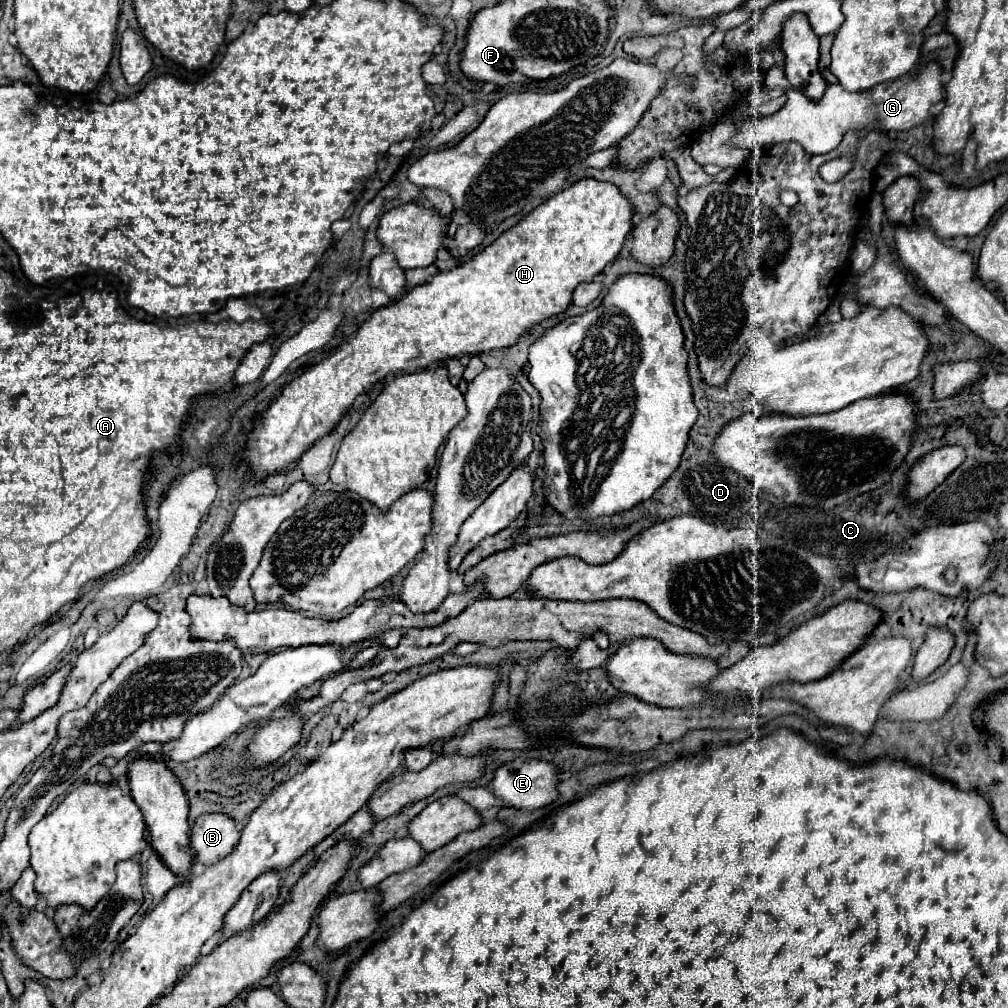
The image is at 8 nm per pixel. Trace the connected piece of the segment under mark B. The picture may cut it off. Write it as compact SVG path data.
M206 813L192 825L192 849L196 851L196 863L214 865L224 859L238 843L240 831L236 821L226 813Z

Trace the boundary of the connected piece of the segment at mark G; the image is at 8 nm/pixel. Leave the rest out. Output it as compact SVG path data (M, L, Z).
M785 63L773 65L769 71L766 71L766 79L764 81L768 88L781 88L786 87L787 101L786 105L774 113L774 115L768 115L768 117L762 117L762 119L748 119L742 123L742 127L736 131L736 135L732 137L732 145L734 147L740 147L740 149L768 149L776 143L782 143L782 141L796 141L800 143L808 153L816 153L816 155L822 155L822 153L828 153L832 151L834 147L840 145L842 137L846 131L850 129L880 129L880 131L906 131L906 129L912 129L916 125L920 125L926 117L928 117L928 109L938 103L942 99L942 69L938 63L928 63L920 73L910 73L910 75L904 75L896 81L890 81L890 83L882 83L882 85L876 85L876 87L870 87L866 93L852 93L852 91L846 91L842 89L840 83L834 83L834 85L828 85L826 91L824 91L824 97L820 99L820 103L814 103L810 101L808 97L804 97L798 89L795 89L785 75Z

